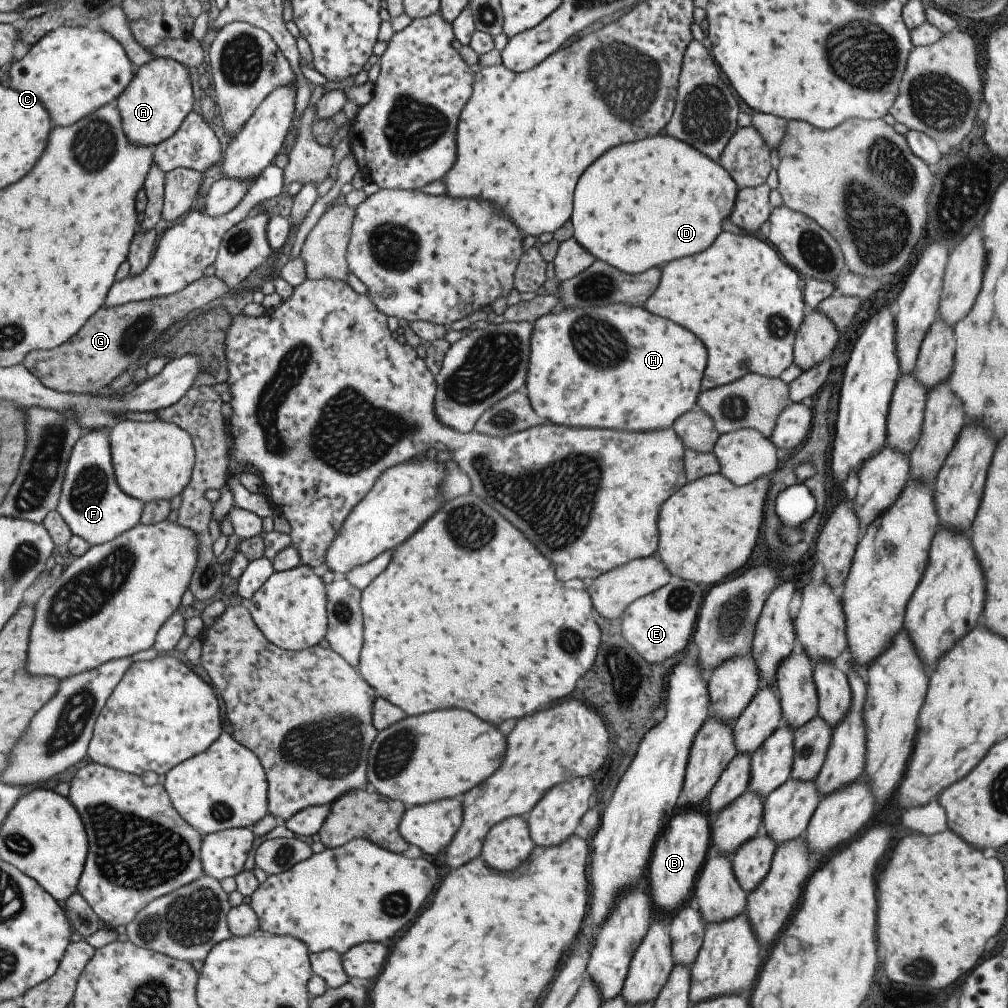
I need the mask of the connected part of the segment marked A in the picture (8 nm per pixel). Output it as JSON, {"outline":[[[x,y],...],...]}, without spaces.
{"outline":[[[153,57],[149,62],[134,68],[132,79],[116,96],[115,102],[128,141],[153,148],[169,138],[193,108],[187,68],[169,57]]]}

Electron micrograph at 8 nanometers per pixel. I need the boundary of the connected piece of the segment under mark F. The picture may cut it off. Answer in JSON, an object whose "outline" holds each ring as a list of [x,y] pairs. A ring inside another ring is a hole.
{"outline":[[[107,430],[84,432],[71,447],[56,511],[73,535],[90,545],[114,539],[140,522],[142,500],[127,496],[114,479]]]}

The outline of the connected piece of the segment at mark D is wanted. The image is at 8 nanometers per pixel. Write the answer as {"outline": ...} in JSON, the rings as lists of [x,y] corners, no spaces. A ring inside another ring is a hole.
{"outline":[[[658,134],[653,138],[643,138],[633,142],[618,144],[615,148],[609,148],[597,160],[591,162],[577,179],[572,194],[572,213],[570,221],[573,226],[573,238],[596,259],[610,264],[618,271],[627,275],[637,275],[653,267],[662,267],[664,264],[686,256],[691,256],[706,249],[715,237],[722,231],[723,220],[729,218],[732,211],[738,186],[729,176],[729,173],[719,164],[702,155],[696,148],[689,146],[682,140],[665,134]]]}

